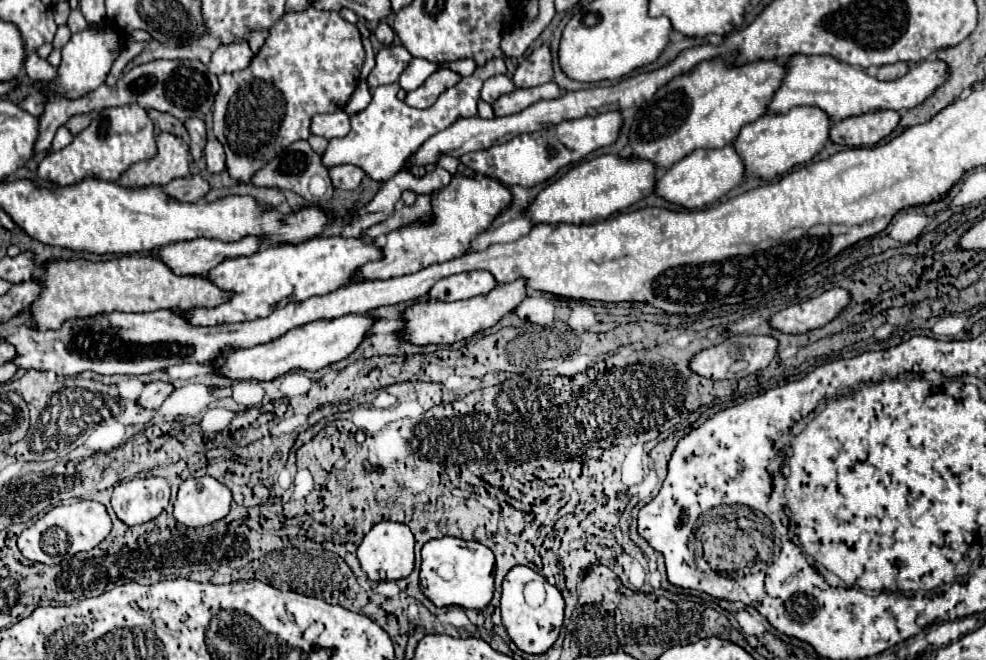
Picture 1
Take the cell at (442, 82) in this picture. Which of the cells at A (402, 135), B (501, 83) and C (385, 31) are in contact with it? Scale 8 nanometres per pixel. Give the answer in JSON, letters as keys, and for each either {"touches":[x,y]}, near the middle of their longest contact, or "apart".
{"A":{"touches":[434,102]},"B":"apart","C":"apart"}

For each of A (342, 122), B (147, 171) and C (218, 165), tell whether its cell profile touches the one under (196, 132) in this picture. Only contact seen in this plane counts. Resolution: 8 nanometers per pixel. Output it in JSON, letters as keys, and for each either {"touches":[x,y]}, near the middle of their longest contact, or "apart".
{"A":"apart","B":{"touches":[189,150]},"C":{"touches":[203,149]}}

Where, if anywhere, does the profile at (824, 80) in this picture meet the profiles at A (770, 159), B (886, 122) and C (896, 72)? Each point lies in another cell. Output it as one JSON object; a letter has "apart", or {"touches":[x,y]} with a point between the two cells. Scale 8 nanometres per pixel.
{"A":{"touches":[805,105]},"B":{"touches":[867,113]},"C":{"touches":[893,79]}}

